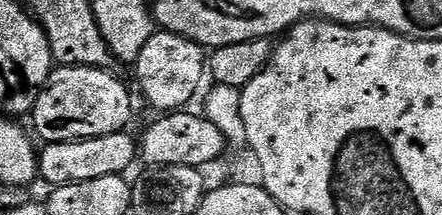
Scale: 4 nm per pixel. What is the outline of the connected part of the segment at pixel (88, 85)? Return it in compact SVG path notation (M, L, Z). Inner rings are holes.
M77 64L53 67L30 113L30 121L36 127L35 135L40 135L44 144L57 144L125 131L132 120L132 96L114 73L106 68Z

